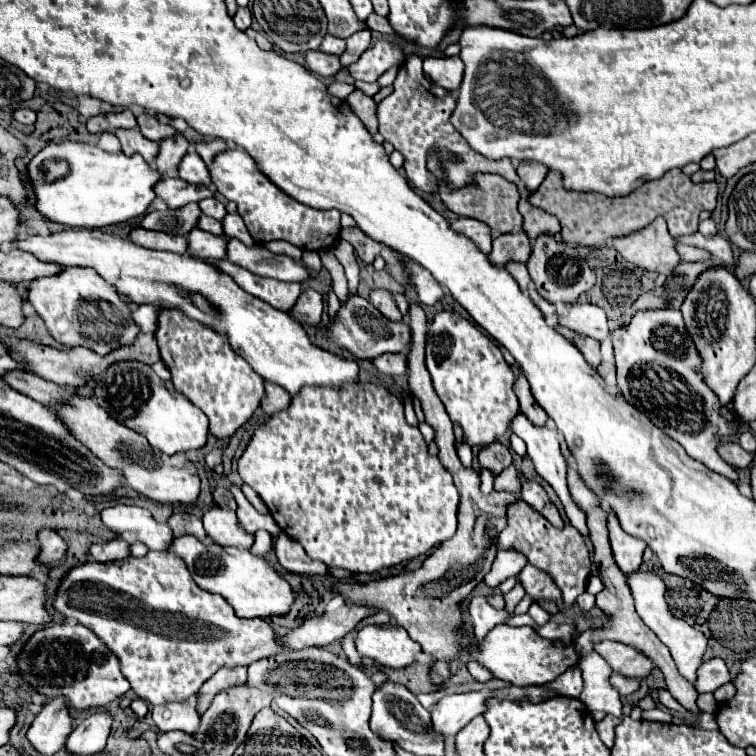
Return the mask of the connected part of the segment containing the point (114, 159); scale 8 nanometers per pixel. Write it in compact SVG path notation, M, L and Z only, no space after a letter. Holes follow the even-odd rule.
M75 141L47 145L31 159L27 169L37 195L37 211L51 221L87 229L107 227L145 215L147 207L157 197L153 189L161 179L161 173L137 153L127 157L123 153L107 153L95 145ZM61 163L67 163L67 173L57 171Z

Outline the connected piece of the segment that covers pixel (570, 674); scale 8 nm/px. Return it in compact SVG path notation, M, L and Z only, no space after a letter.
M573 667L571 671L565 671L563 675L559 675L559 679L555 679L555 683L545 685L549 689L559 691L561 695L569 695L569 697L579 697L581 689L583 689L583 677L581 677L581 669Z

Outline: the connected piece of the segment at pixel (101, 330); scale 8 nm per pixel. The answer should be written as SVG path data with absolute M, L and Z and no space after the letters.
M69 267L69 269L63 269L63 275L37 279L35 283L29 283L27 301L35 307L37 315L45 321L49 333L65 347L87 347L99 355L107 355L119 347L133 345L139 335L139 327L131 319L129 303L117 293L115 287L105 283L97 271L85 269L85 267Z

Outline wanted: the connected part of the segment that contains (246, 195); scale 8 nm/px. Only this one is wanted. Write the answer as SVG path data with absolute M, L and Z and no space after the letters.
M241 147L225 149L213 157L213 163L209 167L211 183L217 187L221 195L225 195L229 201L235 201L239 207L239 215L243 217L249 233L253 239L259 241L289 241L299 249L309 251L321 251L335 245L339 239L339 211L319 211L311 209L307 205L301 205L299 201L285 195L279 187L275 187L263 173L259 173L255 161L247 151Z

